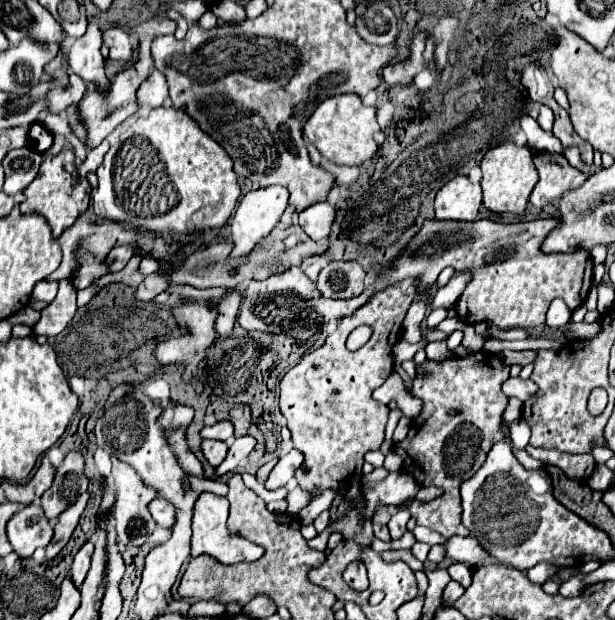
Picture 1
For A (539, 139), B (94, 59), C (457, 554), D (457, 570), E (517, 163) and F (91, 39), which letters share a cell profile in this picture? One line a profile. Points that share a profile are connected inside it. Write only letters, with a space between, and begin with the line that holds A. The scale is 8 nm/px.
A
B F
C
D
E

